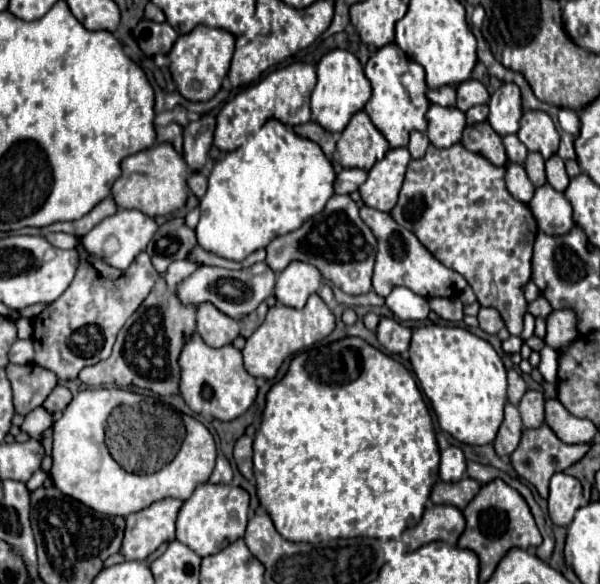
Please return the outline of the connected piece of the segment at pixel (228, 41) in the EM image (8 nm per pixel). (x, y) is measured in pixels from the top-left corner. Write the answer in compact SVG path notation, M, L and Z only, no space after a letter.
M199 25L191 33L181 35L169 53L171 59L169 71L173 75L177 91L189 101L209 101L221 89L221 81L229 71L233 51L235 37L225 29Z

